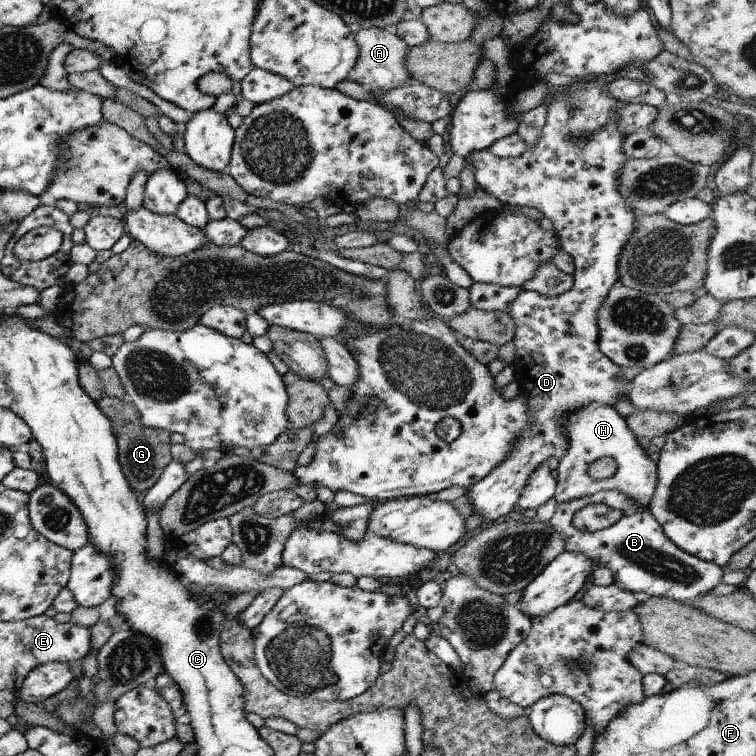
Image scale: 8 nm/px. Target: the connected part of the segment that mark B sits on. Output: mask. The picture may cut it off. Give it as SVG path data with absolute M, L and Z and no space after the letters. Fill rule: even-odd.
M599 490L583 498L556 503L555 512L548 523L561 536L565 551L585 554L585 558L593 560L594 567L610 570L614 578L613 584L627 592L669 598L683 603L687 598L709 593L721 583L721 577L726 571L712 562L705 562L679 550L665 538L661 526L648 508L637 508L625 494L619 494L617 490ZM587 504L605 504L607 508L618 509L622 515L615 524L607 528L597 532L581 532L573 528L571 518L574 511L581 510Z

